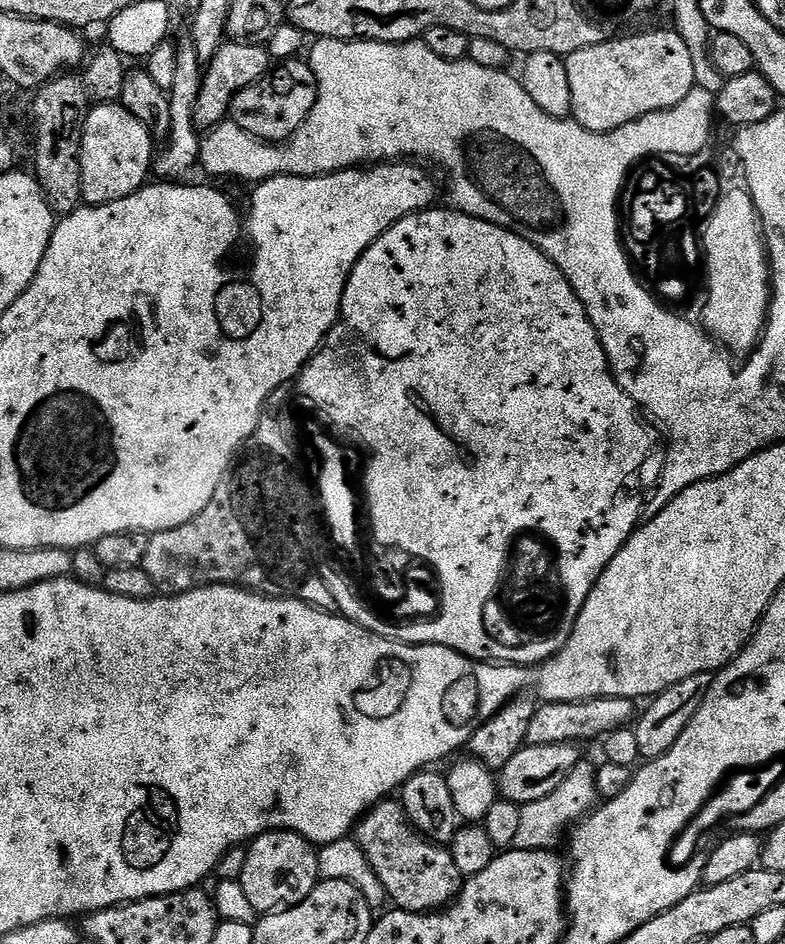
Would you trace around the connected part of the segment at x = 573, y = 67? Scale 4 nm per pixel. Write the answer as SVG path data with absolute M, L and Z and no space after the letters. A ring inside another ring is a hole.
M675 30L640 32L637 36L624 36L621 40L605 38L598 46L586 46L586 50L570 54L564 65L566 74L570 74L571 119L591 132L613 132L646 114L678 106L678 102L697 87L689 47Z

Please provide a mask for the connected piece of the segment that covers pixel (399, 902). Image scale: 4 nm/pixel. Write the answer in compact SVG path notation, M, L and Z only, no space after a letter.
M385 798L369 808L354 829L354 839L380 879L387 899L396 903L393 905L397 909L427 914L443 909L456 899L462 887L462 877L451 851L419 835L408 823L399 799Z

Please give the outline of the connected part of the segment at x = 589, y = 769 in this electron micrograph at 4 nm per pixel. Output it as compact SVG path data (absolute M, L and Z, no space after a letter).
M581 762L570 770L568 777L554 790L554 794L546 794L546 798L538 798L538 802L530 802L520 809L522 818L518 825L518 835L515 836L512 848L518 850L548 850L560 840L560 835L567 833L577 822L593 811L597 803L596 768Z

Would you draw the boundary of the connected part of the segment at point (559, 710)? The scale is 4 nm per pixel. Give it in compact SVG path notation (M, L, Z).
M603 696L593 700L575 700L574 702L544 702L535 709L527 727L525 741L527 746L550 746L551 744L575 744L580 740L596 740L608 733L627 728L637 719L636 700L625 696Z

